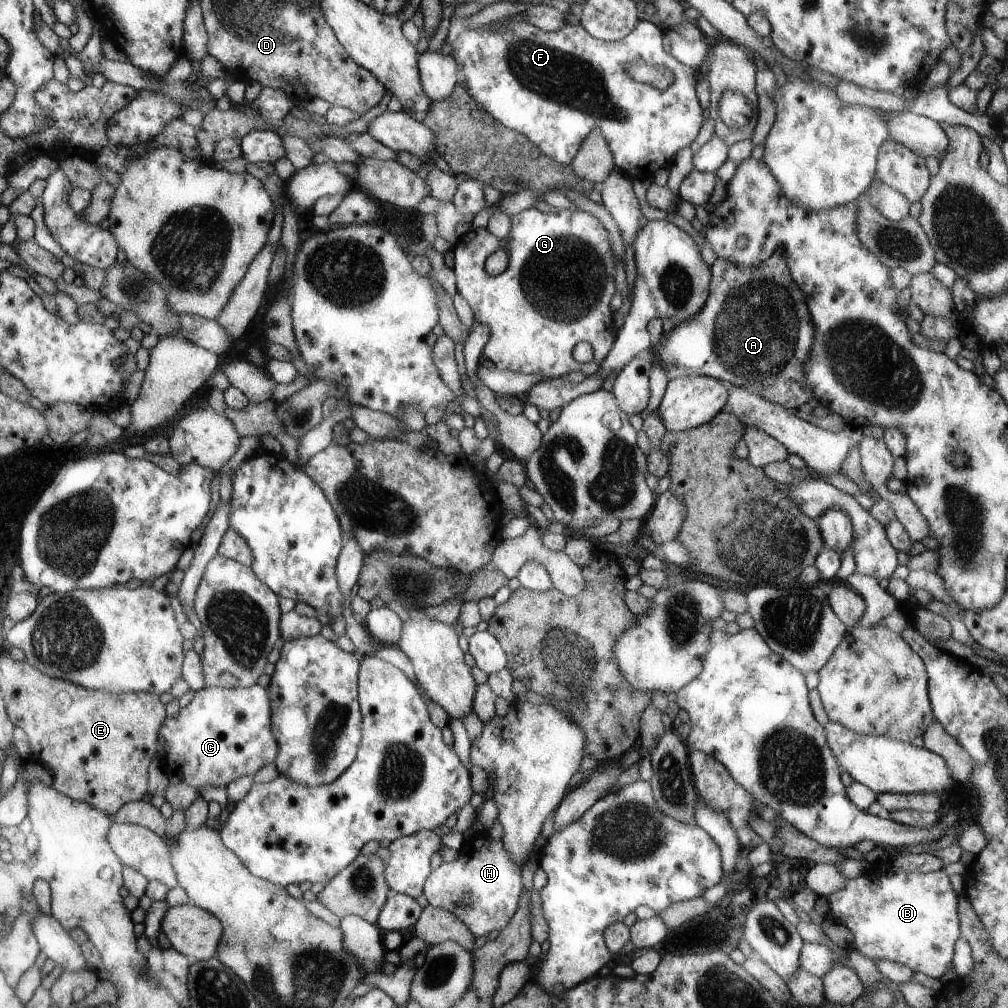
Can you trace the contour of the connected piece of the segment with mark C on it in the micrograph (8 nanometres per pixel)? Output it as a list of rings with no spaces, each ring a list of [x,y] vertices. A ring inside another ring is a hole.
[[[251,686],[251,687],[238,687],[235,689],[223,689],[222,687],[206,687],[202,690],[195,691],[192,700],[178,712],[176,716],[167,716],[160,728],[161,744],[165,749],[165,758],[161,759],[165,774],[169,780],[169,784],[188,784],[192,788],[196,788],[198,792],[202,789],[216,787],[216,788],[226,788],[234,780],[242,778],[243,776],[250,775],[253,776],[266,764],[274,762],[274,758],[277,758],[279,744],[277,742],[276,736],[274,736],[274,730],[272,730],[272,700],[269,698],[267,688],[262,686]]]

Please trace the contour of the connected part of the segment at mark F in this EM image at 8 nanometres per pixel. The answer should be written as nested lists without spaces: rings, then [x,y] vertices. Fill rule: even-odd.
[[[452,15],[451,27],[446,39],[450,41],[450,44],[452,45],[451,53],[456,57],[459,64],[458,83],[462,83],[469,90],[469,93],[473,95],[474,100],[484,110],[486,110],[488,114],[491,114],[495,119],[498,119],[498,122],[501,122],[505,127],[510,127],[512,130],[521,132],[526,138],[528,138],[528,140],[530,140],[530,142],[533,142],[537,146],[538,150],[547,154],[548,157],[554,158],[554,160],[559,163],[570,165],[572,159],[579,151],[584,138],[590,134],[592,129],[598,129],[604,135],[604,138],[609,144],[609,149],[613,153],[612,158],[615,162],[616,169],[619,169],[629,178],[632,178],[632,180],[636,178],[638,180],[652,180],[653,174],[656,170],[659,168],[667,168],[671,165],[676,154],[678,154],[678,150],[690,147],[694,140],[696,140],[702,124],[705,122],[704,109],[700,107],[695,91],[695,86],[701,79],[699,78],[695,68],[685,65],[677,58],[674,58],[672,54],[664,50],[662,37],[665,35],[665,32],[653,22],[648,20],[639,20],[636,23],[636,26],[632,29],[632,32],[629,32],[624,38],[617,41],[603,41],[594,38],[591,34],[588,34],[581,24],[566,24],[559,31],[554,32],[539,29],[528,22],[509,23],[508,25],[503,25],[499,29],[490,31],[489,26],[486,25],[483,25],[481,28],[480,26],[476,26],[476,28],[466,28],[466,26],[464,26],[466,19],[467,18],[454,19]],[[635,59],[642,59],[646,63],[661,63],[662,66],[666,67],[674,75],[672,84],[667,86],[665,90],[662,90],[657,86],[635,81],[634,78],[627,73],[627,65]]]

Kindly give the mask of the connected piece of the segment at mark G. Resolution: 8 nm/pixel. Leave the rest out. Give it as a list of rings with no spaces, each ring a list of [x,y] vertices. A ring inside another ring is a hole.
[[[530,207],[526,210],[514,214],[511,218],[512,228],[510,229],[509,237],[512,239],[498,238],[495,234],[492,234],[487,227],[473,227],[471,226],[468,231],[459,237],[452,247],[454,252],[454,266],[451,268],[454,271],[457,280],[457,292],[461,294],[471,306],[473,310],[473,316],[476,320],[482,322],[490,329],[488,342],[482,349],[482,359],[485,363],[490,365],[496,365],[499,369],[508,369],[516,371],[517,373],[524,373],[525,375],[540,375],[544,379],[555,379],[558,377],[566,377],[569,372],[580,370],[586,377],[591,377],[597,374],[597,369],[601,365],[602,360],[606,358],[606,355],[611,351],[616,333],[619,329],[617,317],[615,313],[610,311],[610,299],[616,294],[616,285],[614,274],[616,265],[614,262],[613,252],[610,249],[610,243],[608,242],[608,231],[598,221],[596,216],[576,208],[575,210],[558,208],[552,212],[541,212],[538,208]],[[505,249],[508,253],[509,261],[508,266],[504,272],[492,276],[488,274],[485,269],[486,259],[494,254],[497,250]],[[578,342],[589,342],[593,348],[594,362],[579,363],[572,357],[572,350]]]

